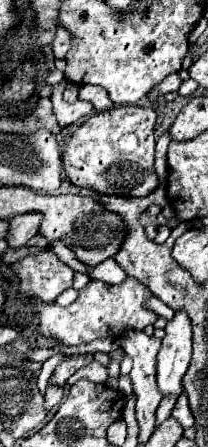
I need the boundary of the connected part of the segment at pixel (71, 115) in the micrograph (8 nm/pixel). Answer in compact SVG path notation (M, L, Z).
M55 84L53 86L53 108L55 108L55 116L59 120L61 126L69 126L69 124L75 124L79 120L83 120L87 114L93 112L93 104L91 102L85 102L85 100L77 100L75 104L67 104L63 102L61 98L61 86Z

